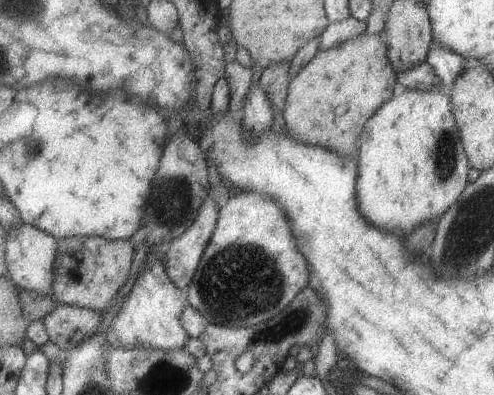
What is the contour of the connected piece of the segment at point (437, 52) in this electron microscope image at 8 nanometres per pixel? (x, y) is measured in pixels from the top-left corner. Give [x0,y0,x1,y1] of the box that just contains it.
[425,40,466,90]

